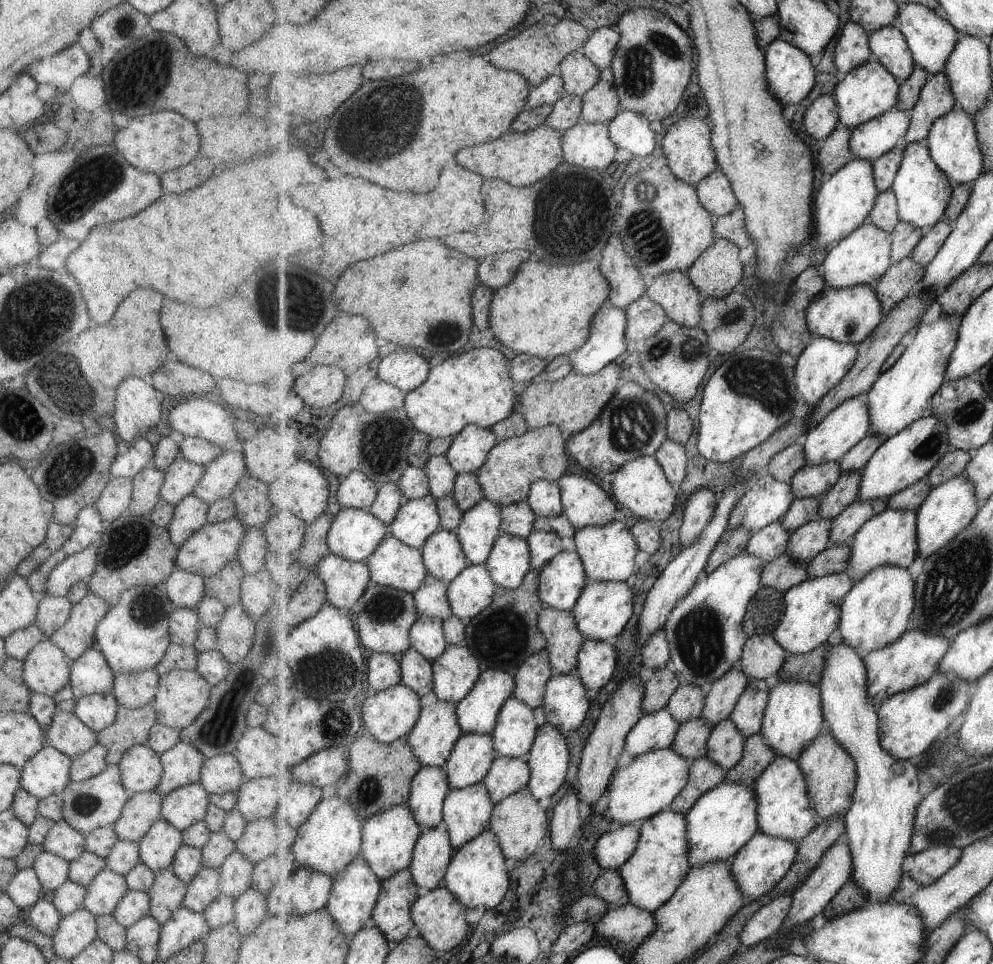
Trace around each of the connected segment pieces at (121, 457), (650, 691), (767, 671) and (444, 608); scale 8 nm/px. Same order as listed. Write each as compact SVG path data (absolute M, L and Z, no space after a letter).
M135 438L131 446L117 452L108 468L110 476L132 479L142 468L151 466L153 453L154 447L146 439Z
M671 667L656 670L645 683L643 712L645 715L667 708L670 698L677 692L682 682Z
M755 635L747 640L738 666L751 679L771 681L780 674L788 655L773 635Z
M427 575L420 590L414 592L414 601L421 615L448 619L452 614L447 582Z

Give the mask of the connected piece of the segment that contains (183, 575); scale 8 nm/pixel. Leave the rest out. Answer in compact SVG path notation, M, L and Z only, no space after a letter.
M174 567L162 582L167 598L175 608L193 609L204 597L204 578L201 575Z

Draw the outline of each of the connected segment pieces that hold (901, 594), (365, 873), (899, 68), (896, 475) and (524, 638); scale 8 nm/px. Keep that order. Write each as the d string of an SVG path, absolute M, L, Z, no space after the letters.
M885 565L871 571L857 582L842 604L842 618L838 630L844 643L857 650L873 652L897 642L910 630L916 607L916 581L907 568Z
M359 856L347 868L335 874L333 879L334 890L327 908L335 920L338 920L347 936L357 934L372 923L374 910L382 891L382 880L363 856Z
M891 25L870 33L870 45L874 59L895 76L899 85L912 77L917 64L901 29Z
M925 414L923 418L902 430L898 435L887 439L873 454L865 468L861 470L859 498L864 501L874 501L891 498L905 491L921 479L927 479L929 472L952 448L947 427L936 416Z
M532 568L527 573L525 582L523 582L519 588L508 589L498 587L498 592L494 596L493 604L468 622L466 639L462 642L462 645L469 647L471 652L478 657L479 668L481 668L482 672L487 669L503 669L514 673L530 656L546 648L548 640L538 625L539 615L546 609L544 602L539 596L539 585L540 569Z

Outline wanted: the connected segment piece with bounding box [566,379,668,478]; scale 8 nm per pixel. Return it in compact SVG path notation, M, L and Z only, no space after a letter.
M625 379L610 403L591 426L569 438L567 450L589 472L603 478L613 475L624 464L642 456L654 454L668 439L667 410L659 396L635 382Z

